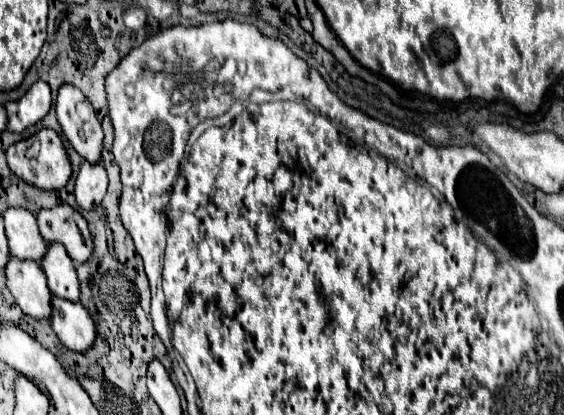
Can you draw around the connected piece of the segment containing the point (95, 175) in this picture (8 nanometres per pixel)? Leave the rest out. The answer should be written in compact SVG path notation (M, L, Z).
M82 161L80 173L76 177L76 187L74 187L76 203L86 211L96 209L104 199L106 187L108 187L106 169L100 163Z

